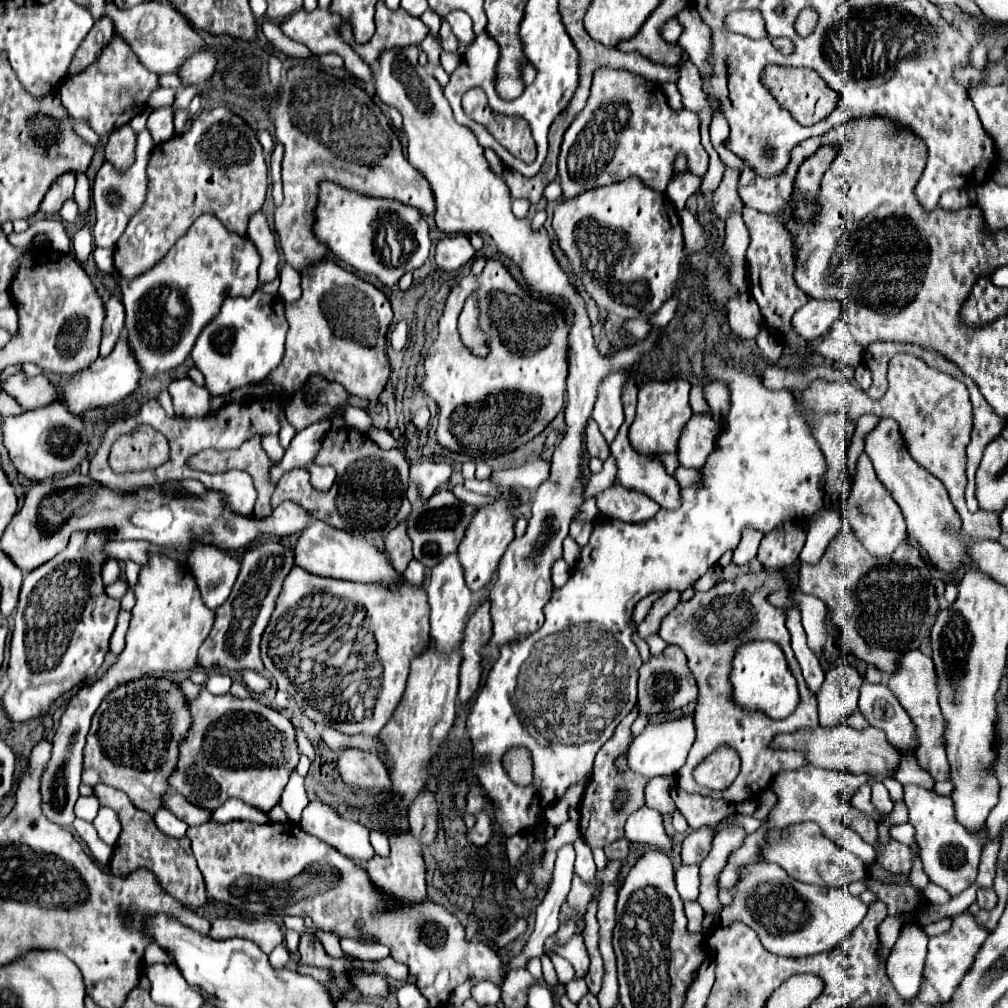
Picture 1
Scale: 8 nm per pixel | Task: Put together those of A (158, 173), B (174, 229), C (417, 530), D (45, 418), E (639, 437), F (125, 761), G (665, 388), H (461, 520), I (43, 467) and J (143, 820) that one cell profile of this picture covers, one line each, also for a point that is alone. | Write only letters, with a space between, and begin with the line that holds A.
A B
C H
D I
E G
F
J

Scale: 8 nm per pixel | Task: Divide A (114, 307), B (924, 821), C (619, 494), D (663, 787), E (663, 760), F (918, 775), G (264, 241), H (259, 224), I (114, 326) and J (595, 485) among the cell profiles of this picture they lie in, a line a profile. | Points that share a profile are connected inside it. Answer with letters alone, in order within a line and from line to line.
A I
B
C
D
E
F
G H
J

